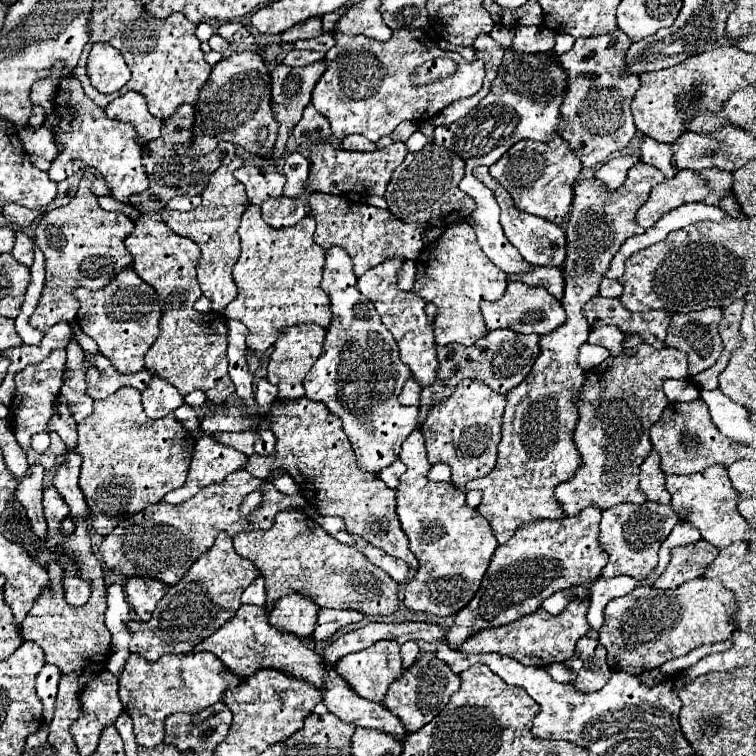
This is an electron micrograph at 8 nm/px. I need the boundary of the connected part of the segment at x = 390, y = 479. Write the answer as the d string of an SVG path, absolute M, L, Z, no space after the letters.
M398 459L395 462L392 462L390 466L382 468L378 476L384 480L384 484L388 484L388 488L396 490L396 486L398 486L398 478L400 478L400 474L402 474L404 470L406 470L406 466L404 466L401 460Z

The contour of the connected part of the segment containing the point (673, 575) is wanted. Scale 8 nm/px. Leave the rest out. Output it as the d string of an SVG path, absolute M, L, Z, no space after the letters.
M698 540L688 546L676 546L670 554L670 562L668 562L666 570L660 574L660 578L654 584L664 590L666 588L674 590L684 582L694 580L694 578L702 576L706 566L710 566L714 562L718 552L720 550L706 540Z

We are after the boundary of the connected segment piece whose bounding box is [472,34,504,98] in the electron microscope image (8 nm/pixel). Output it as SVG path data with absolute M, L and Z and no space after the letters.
M488 34L478 36L478 38L474 40L472 48L476 50L476 58L482 60L482 62L486 64L486 78L484 78L484 86L482 86L482 90L478 92L478 96L484 98L484 96L488 94L490 84L492 84L492 80L496 78L498 66L500 66L502 58L504 58L504 48L502 48L496 40L492 40Z

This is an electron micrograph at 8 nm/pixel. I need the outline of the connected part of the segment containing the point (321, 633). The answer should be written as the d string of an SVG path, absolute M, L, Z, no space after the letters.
M320 608L312 640L314 642L324 642L332 634L336 634L340 628L344 628L346 624L360 622L362 618L364 618L362 612L346 612L346 610L326 610L326 608Z

